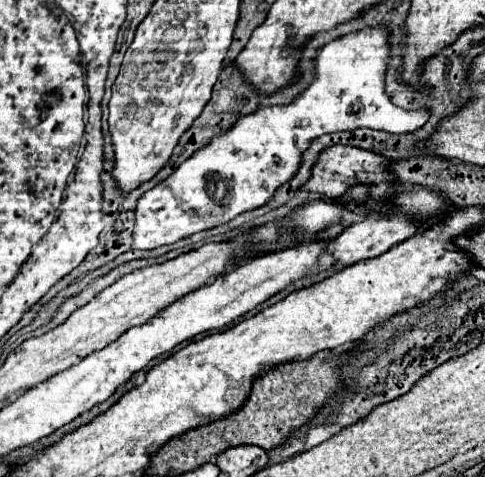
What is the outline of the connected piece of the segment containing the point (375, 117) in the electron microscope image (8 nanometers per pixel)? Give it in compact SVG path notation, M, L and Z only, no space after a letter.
M387 25L377 27L363 27L355 33L341 35L333 39L331 43L325 43L317 49L317 55L313 59L315 63L315 75L311 85L297 95L289 105L271 105L271 107L259 107L257 111L239 117L227 133L221 133L219 137L213 137L203 149L197 149L185 163L181 163L165 181L155 185L151 191L145 191L135 207L135 225L133 225L133 247L135 249L155 249L161 245L175 243L183 237L189 237L197 231L211 229L217 225L223 225L231 221L235 215L261 207L267 203L275 189L281 187L285 181L289 181L301 161L301 153L309 147L309 141L313 137L319 137L323 133L333 131L349 131L357 127L369 127L369 129L381 129L389 133L409 133L427 121L427 111L415 111L409 113L401 107L395 107L385 91L385 73L387 65L391 61L391 33Z

